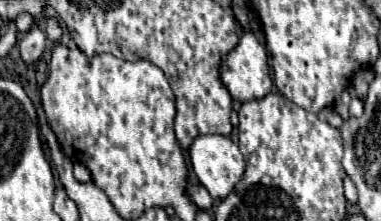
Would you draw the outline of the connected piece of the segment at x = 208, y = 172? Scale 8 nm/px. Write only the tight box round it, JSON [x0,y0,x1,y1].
[189,136,245,200]

